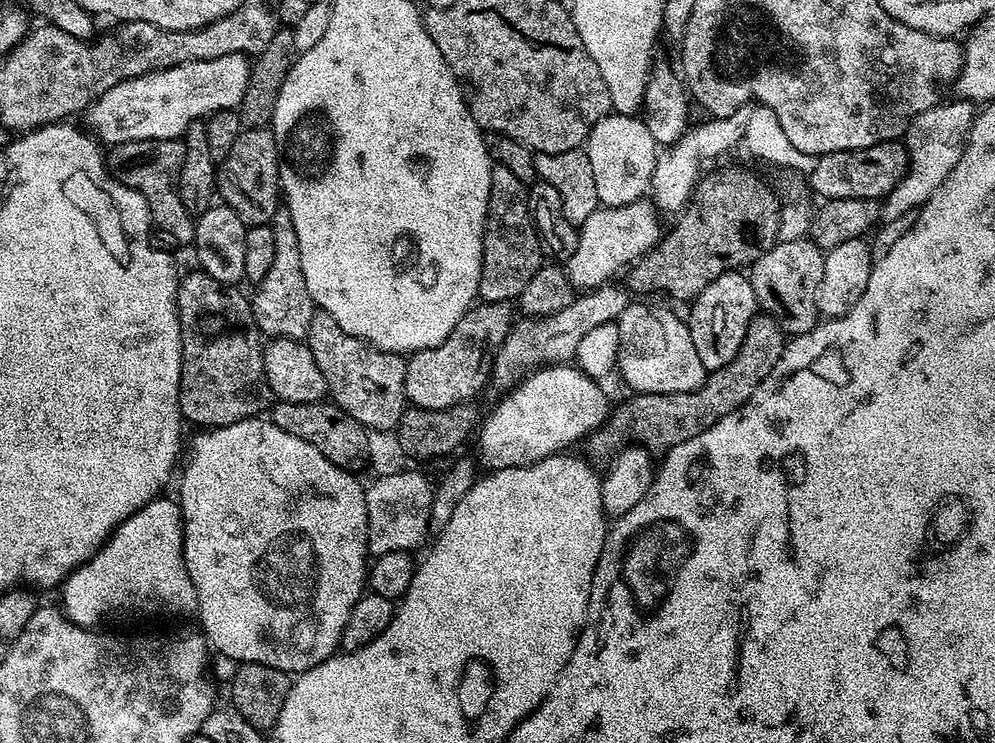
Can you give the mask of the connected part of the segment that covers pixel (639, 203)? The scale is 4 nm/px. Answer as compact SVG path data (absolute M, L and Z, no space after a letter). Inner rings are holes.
M641 198L620 207L599 207L584 224L579 225L578 246L566 260L567 278L576 290L601 288L609 283L616 271L627 269L644 253L656 247L662 236L662 227L656 221L657 213L651 199Z

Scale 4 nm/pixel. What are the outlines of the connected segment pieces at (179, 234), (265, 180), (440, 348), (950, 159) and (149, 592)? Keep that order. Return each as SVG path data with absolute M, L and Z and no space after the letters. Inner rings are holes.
M183 139L135 140L115 145L106 156L106 163L112 175L121 184L133 188L146 198L151 227L155 235L156 232L160 235L159 243L168 250L181 248L196 239L195 219L188 213L186 206L182 206L182 198L178 194L178 178L182 170L183 157Z
M271 127L244 128L240 137L234 142L230 154L219 161L216 170L216 191L219 199L227 204L238 218L246 225L271 224L272 215L278 207L278 197L281 195L280 186L280 145Z
M477 303L450 330L441 344L411 353L406 366L406 398L408 404L422 410L446 410L467 405L490 380L490 357L504 343L514 327L511 303Z
M953 98L949 104L935 104L930 110L909 121L907 131L902 137L902 143L908 150L908 172L900 179L898 186L894 186L894 190L883 197L881 221L902 218L902 214L916 212L923 204L931 201L934 190L942 186L944 174L955 163L956 156L962 156L960 149L967 146L977 115L977 109L969 101Z
M157 498L151 500L146 506L142 506L142 510L135 512L130 518L123 520L116 527L115 532L105 540L100 551L95 552L85 564L80 565L75 572L68 575L67 580L62 585L64 591L64 604L62 603L62 611L68 619L74 621L75 624L89 630L95 629L103 620L108 620L111 616L160 616L165 612L168 616L180 616L183 612L195 613L198 609L198 598L196 597L196 587L190 578L190 574L186 570L186 562L184 561L184 517L180 514L180 505L175 499L164 500L165 498Z

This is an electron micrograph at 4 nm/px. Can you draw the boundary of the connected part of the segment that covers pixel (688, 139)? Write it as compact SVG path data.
M739 115L708 118L705 121L705 124L700 124L697 128L689 127L679 141L657 155L650 196L661 213L662 211L683 213L692 199L696 182L702 175L700 160L712 160L715 156L722 155L727 148L741 143L745 125Z

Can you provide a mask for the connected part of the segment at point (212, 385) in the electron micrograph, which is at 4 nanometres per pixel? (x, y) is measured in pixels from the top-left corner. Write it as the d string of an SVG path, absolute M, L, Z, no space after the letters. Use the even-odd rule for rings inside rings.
M188 270L180 276L180 285L178 286L178 294L176 295L176 313L180 319L180 333L182 334L182 374L180 375L180 414L185 421L188 420L192 424L201 424L199 427L204 430L214 428L225 428L234 422L242 422L243 420L255 420L261 414L269 411L270 405L273 403L274 397L268 379L266 378L266 370L264 369L264 350L262 347L262 336L256 326L256 320L252 317L252 305L249 297L240 293L241 289L236 286L229 286L218 282L214 278L210 278L202 270Z

